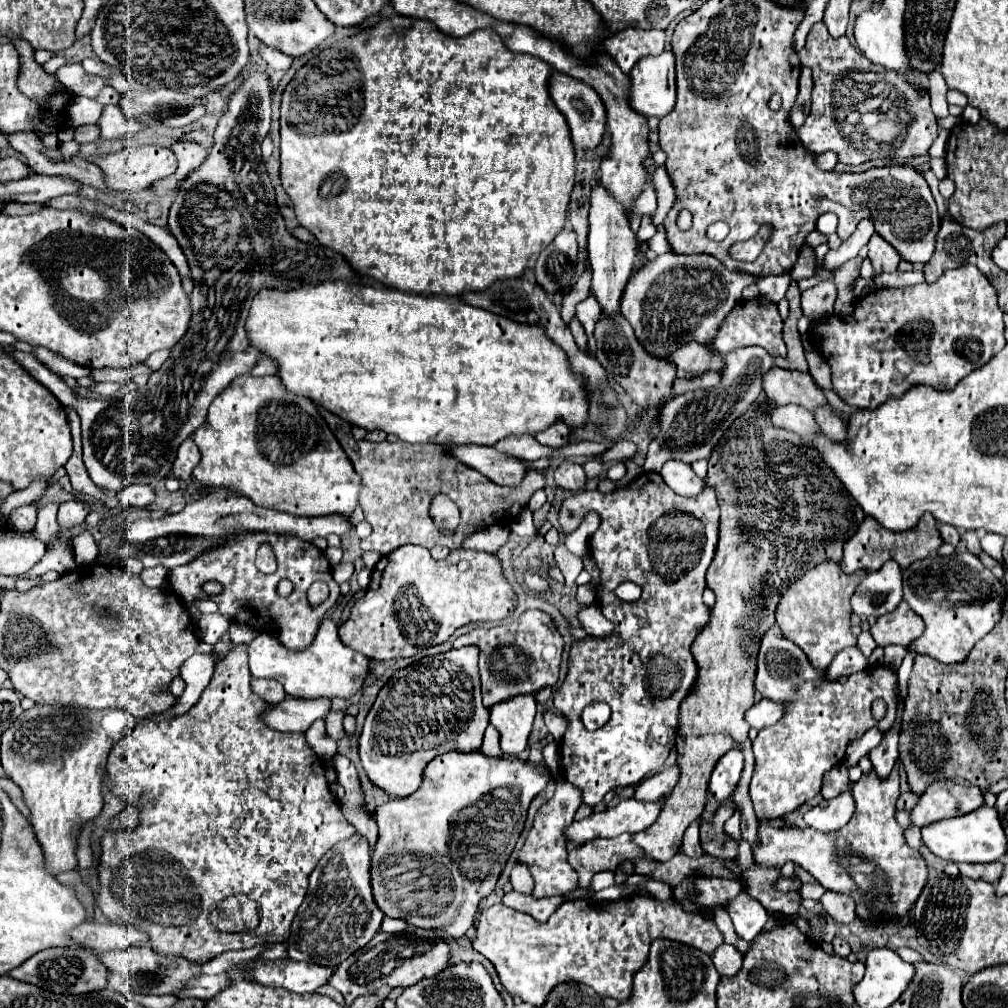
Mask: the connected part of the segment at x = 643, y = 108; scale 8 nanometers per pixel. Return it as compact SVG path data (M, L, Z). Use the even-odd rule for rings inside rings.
M675 53L643 57L631 71L631 107L645 117L663 117L675 107Z

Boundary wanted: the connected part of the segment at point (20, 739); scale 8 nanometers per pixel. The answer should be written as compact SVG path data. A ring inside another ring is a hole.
M33 705L17 723L1 735L1 763L7 777L23 791L23 801L29 809L29 821L37 835L37 841L43 849L45 869L49 875L59 875L77 867L77 837L83 831L83 825L95 819L103 807L103 775L107 765L107 755L126 733L131 731L138 719L121 709L101 709L101 711L81 711L77 707L59 707L59 705Z

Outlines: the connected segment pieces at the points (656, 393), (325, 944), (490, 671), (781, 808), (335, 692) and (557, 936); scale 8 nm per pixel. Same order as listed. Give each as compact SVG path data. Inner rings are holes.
M619 311L611 317L601 313L601 317L595 325L593 337L597 341L597 361L609 373L613 373L617 383L621 383L627 389L627 393L631 395L631 399L637 405L641 405L641 407L659 407L661 401L667 399L665 395L671 393L671 385L673 385L673 379L675 379L675 365L669 359L655 357L655 355L647 353L641 347L641 343L637 341L635 331L629 325L629 321L625 317L621 317Z
M355 833L351 839L335 843L319 859L309 877L307 897L291 925L291 937L287 941L289 959L337 967L375 937L383 915L377 911L373 893L369 889L369 857L369 841Z
M525 611L509 625L473 629L467 635L457 637L453 643L453 647L465 645L475 645L479 649L479 673L485 709L491 709L493 705L517 695L531 695L539 689L555 687L557 683L563 639L555 629L551 617L543 611Z
M777 625L765 633L757 661L755 689L765 699L783 703L785 713L777 725L761 729L753 741L753 753L757 757L749 793L759 819L777 819L795 811L821 791L825 773L845 759L845 749L851 741L861 739L875 725L881 731L893 727L897 673L891 667L875 665L869 671L853 673L847 683L831 681L823 669L815 669L809 663L801 647L783 637ZM877 697L887 703L887 715L881 721L875 721L871 715L871 703Z
M323 619L313 643L303 651L287 649L277 635L263 631L249 643L249 671L253 677L267 677L279 681L287 695L315 699L315 697L349 697L365 683L369 673L369 659L349 647L345 647L337 635L337 625L331 619Z
M637 891L621 901L593 903L593 899L587 899L587 897L565 901L545 923L535 921L527 913L505 907L503 903L495 903L489 909L479 913L473 949L485 955L495 965L499 979L511 997L519 997L521 1001L533 1003L537 1007L545 1005L549 993L557 985L567 981L585 983L593 987L597 995L613 997L619 1003L625 1003L633 991L633 975L645 965L649 957L649 947L655 939L671 939L677 943L685 943L707 955L711 955L715 947L723 943L723 933L719 933L715 923L693 923L693 919L701 919L701 917L685 913L677 901L673 901L673 907L665 907L665 901L657 901L645 891Z

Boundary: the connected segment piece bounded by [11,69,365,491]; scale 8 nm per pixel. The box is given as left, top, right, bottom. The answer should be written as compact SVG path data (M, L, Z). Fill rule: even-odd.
M253 69L249 71L247 81L231 95L227 103L227 111L223 113L217 129L213 147L199 169L195 169L177 189L177 197L169 211L169 231L179 241L181 249L187 255L191 275L193 275L193 319L189 323L189 331L177 347L173 347L171 357L163 363L163 367L153 373L147 381L145 389L133 391L121 399L85 399L77 391L65 385L61 377L49 371L41 361L37 361L31 353L13 351L11 355L39 381L43 383L63 405L73 407L81 417L81 431L83 431L83 453L85 453L85 467L89 477L97 487L121 491L133 483L157 483L169 477L173 461L177 457L179 445L191 437L197 427L205 423L207 409L211 401L231 385L231 381L239 375L249 373L261 351L253 347L247 339L245 319L251 307L253 297L259 293L261 287L301 287L303 283L321 283L319 275L329 275L329 279L345 281L351 285L365 285L365 277L359 275L343 255L335 253L329 247L303 243L289 233L285 227L285 219L275 203L275 189L267 175L265 163L261 159L261 141L265 139L271 123L271 81L265 71ZM243 163L243 187L239 183L241 171L239 165Z

